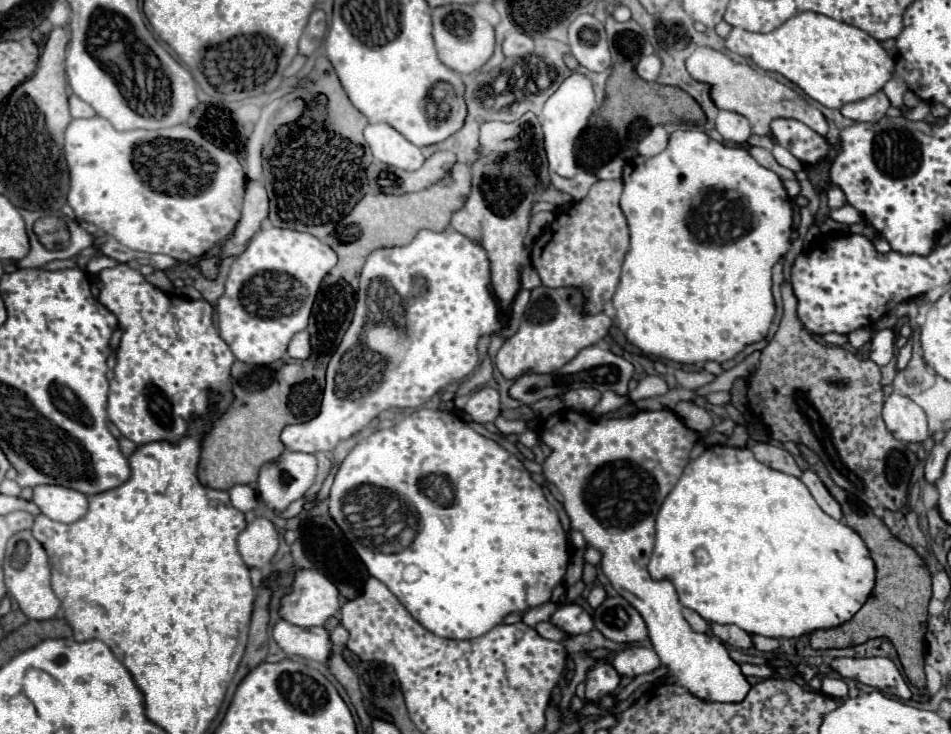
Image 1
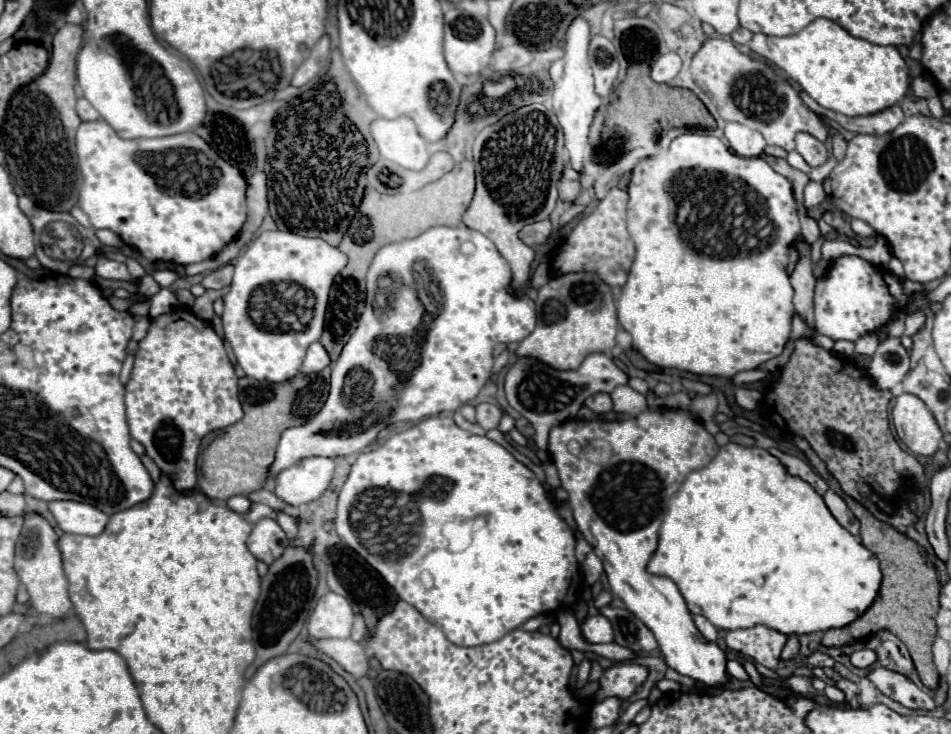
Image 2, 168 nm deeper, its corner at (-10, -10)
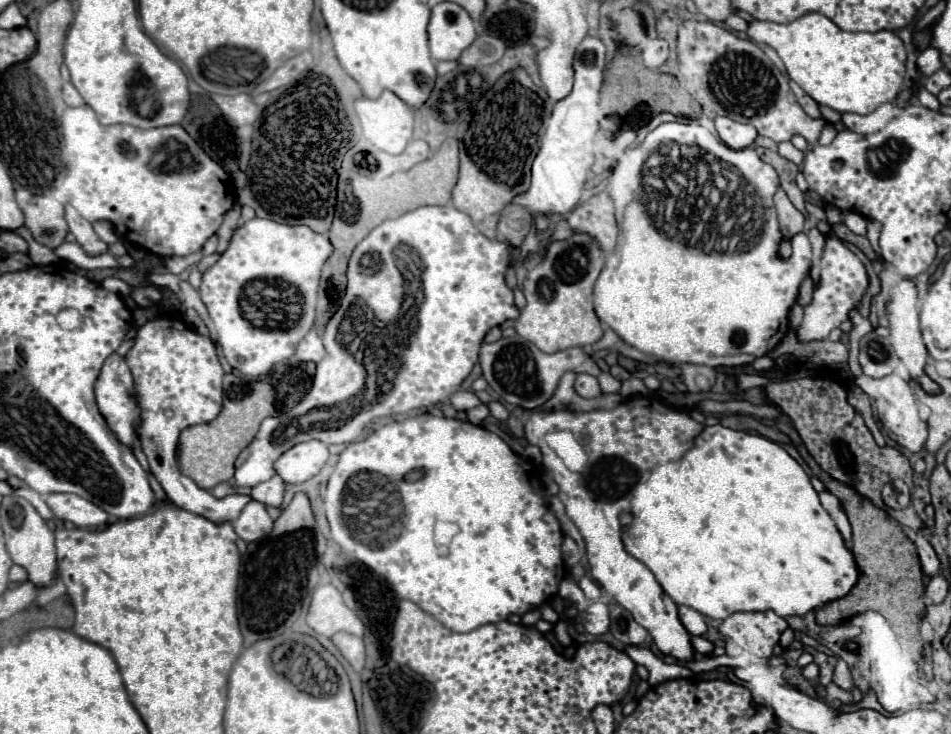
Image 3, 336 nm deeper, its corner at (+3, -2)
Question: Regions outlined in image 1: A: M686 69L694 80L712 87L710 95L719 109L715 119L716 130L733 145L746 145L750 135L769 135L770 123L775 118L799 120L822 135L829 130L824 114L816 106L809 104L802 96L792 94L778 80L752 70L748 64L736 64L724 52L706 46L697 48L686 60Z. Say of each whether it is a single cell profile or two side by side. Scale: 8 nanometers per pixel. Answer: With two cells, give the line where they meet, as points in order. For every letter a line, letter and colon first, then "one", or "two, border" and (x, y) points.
A: two, border (719, 110), (730, 109), (740, 113), (747, 120), (753, 134)

